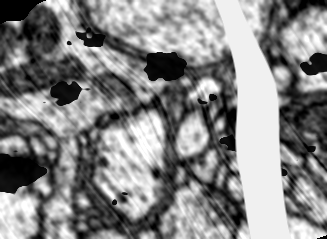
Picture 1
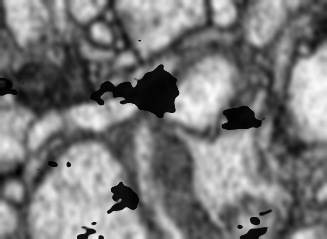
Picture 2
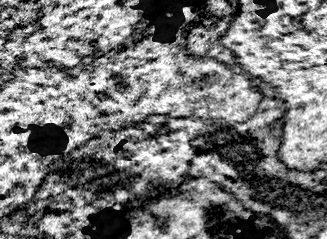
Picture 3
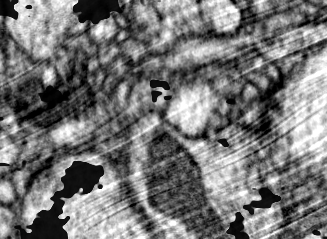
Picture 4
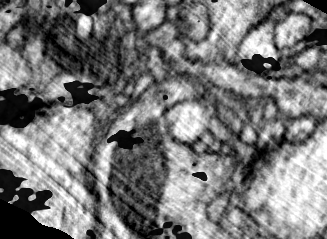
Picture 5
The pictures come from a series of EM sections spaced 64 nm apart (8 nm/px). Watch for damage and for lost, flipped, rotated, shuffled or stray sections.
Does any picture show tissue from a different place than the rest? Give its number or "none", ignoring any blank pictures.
3

